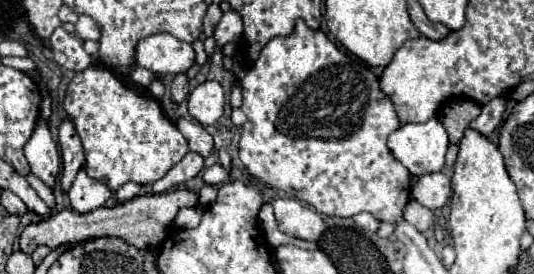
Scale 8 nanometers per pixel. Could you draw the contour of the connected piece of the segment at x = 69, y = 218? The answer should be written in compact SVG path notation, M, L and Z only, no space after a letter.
M176 190L176 192L168 192L168 194L158 194L158 196L138 196L124 204L116 204L112 208L102 206L102 208L96 208L86 214L62 210L46 220L26 226L18 238L18 244L20 244L22 252L32 254L36 250L36 246L40 246L40 244L56 248L60 244L80 244L88 238L116 236L116 238L126 240L134 248L150 248L150 246L158 246L163 243L167 238L170 224L176 218L176 212L184 206L198 206L198 196L188 190Z

